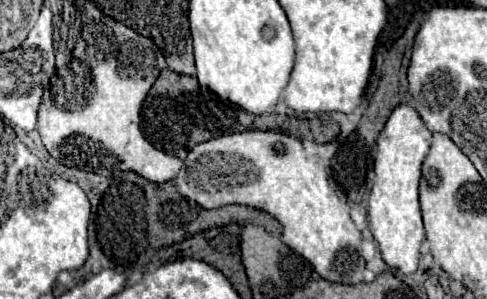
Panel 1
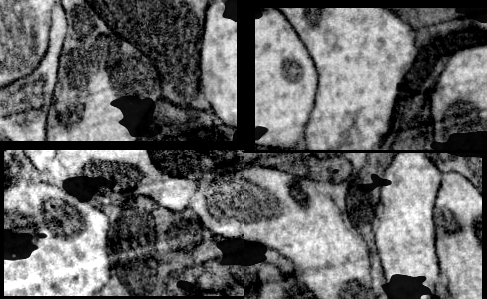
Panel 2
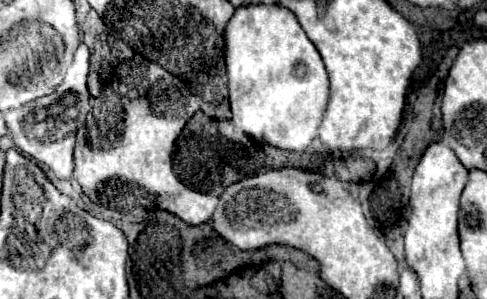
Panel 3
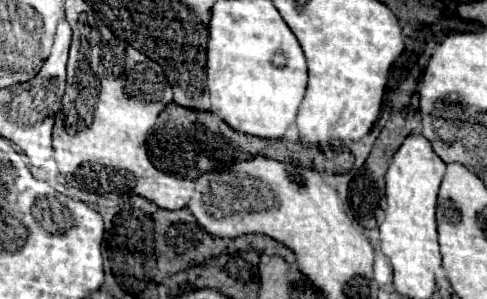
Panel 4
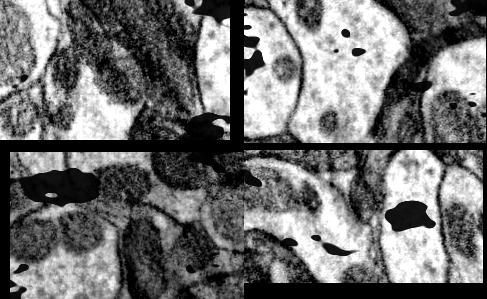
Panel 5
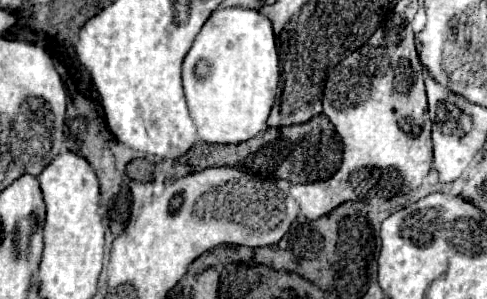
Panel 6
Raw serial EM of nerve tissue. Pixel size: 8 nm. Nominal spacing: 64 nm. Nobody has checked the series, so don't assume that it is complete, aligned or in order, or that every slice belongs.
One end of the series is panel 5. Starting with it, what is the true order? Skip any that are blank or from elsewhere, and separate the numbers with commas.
5, 6, 2, 4, 3, 1

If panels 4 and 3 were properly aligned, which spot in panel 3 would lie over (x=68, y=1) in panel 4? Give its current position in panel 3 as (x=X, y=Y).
(x=88, y=21)

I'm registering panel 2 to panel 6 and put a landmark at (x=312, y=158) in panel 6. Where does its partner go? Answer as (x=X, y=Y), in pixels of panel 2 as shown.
(x=177, y=154)

